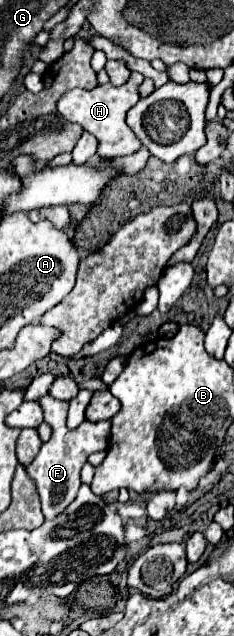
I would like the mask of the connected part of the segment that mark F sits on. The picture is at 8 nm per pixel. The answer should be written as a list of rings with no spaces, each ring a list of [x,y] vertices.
[[[52,396],[40,398],[40,404],[44,404],[44,422],[48,422],[54,432],[48,442],[42,444],[40,454],[32,460],[28,466],[28,474],[36,480],[40,500],[42,500],[42,514],[46,520],[54,520],[58,514],[62,514],[68,504],[76,498],[80,488],[80,468],[88,460],[92,452],[104,450],[109,447],[111,422],[82,422],[78,428],[70,430],[66,426],[68,416],[68,402],[60,402]]]

